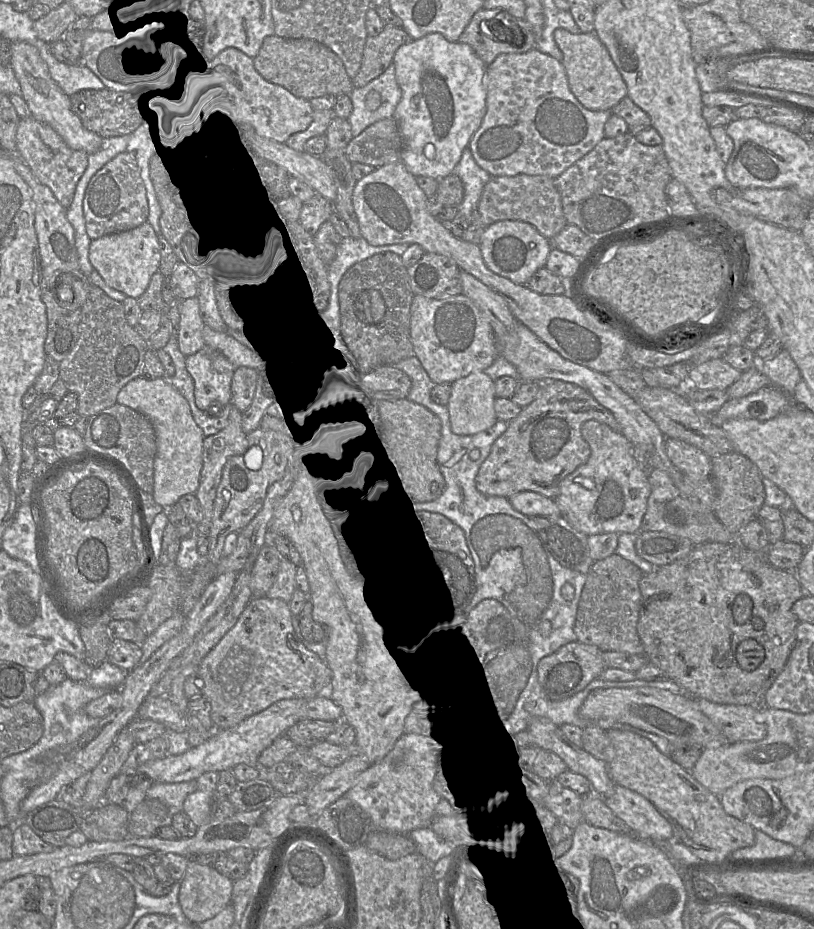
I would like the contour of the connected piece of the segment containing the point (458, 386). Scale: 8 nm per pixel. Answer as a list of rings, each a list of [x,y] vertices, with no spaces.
[[[483,371],[473,372],[451,384],[447,404],[451,431],[474,435],[496,423],[495,384]]]

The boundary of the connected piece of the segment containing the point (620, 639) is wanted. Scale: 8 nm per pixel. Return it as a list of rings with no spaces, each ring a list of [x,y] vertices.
[[[617,554],[596,561],[590,568],[578,603],[574,633],[582,644],[594,645],[602,652],[617,651],[634,655],[643,655],[644,647],[637,633],[641,606],[640,580],[642,571]]]

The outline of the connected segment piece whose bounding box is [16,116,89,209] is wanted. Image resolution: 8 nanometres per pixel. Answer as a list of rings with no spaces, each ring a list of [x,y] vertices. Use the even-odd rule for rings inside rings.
[[[30,116],[19,121],[16,132],[17,150],[35,178],[48,186],[67,209],[73,201],[77,184],[87,169],[89,154],[70,148],[49,125]]]

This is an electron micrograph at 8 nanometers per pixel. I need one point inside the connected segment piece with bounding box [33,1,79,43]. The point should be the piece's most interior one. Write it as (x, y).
(49, 28)

